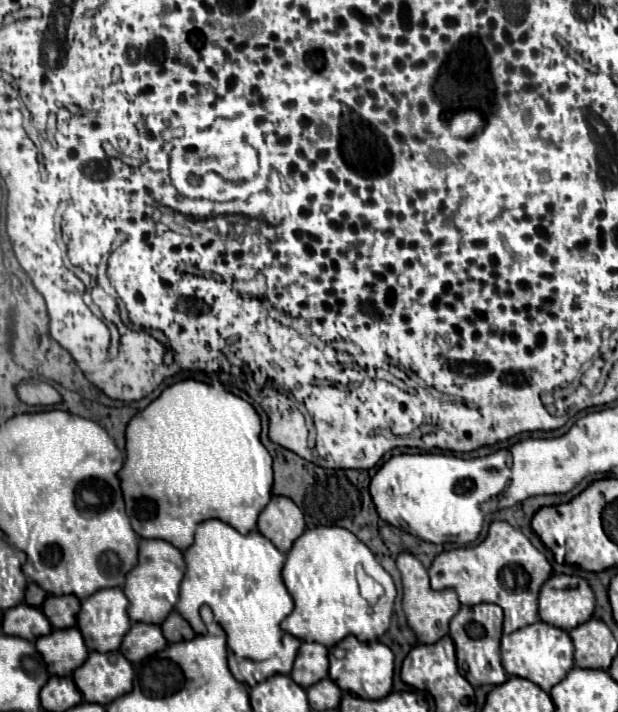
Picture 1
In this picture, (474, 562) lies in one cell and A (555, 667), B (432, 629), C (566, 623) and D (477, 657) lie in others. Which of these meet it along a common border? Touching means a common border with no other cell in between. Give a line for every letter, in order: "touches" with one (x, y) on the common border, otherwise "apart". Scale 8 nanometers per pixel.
A: touches (521, 627)
B: touches (443, 588)
C: touches (538, 596)
D: touches (492, 603)

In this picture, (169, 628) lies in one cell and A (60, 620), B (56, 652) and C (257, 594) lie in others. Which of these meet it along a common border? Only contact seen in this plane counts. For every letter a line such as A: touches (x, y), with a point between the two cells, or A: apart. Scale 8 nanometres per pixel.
A: apart
B: apart
C: touches (185, 620)

